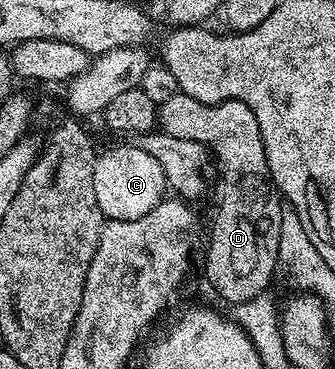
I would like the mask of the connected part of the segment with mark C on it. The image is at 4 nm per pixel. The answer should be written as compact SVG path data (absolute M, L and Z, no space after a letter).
M134 144L115 146L96 157L93 190L98 207L108 221L140 219L163 201L167 187L161 164Z

